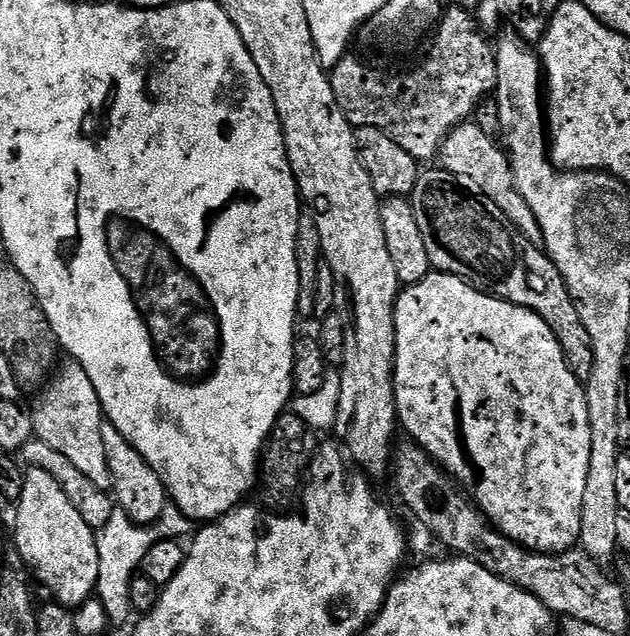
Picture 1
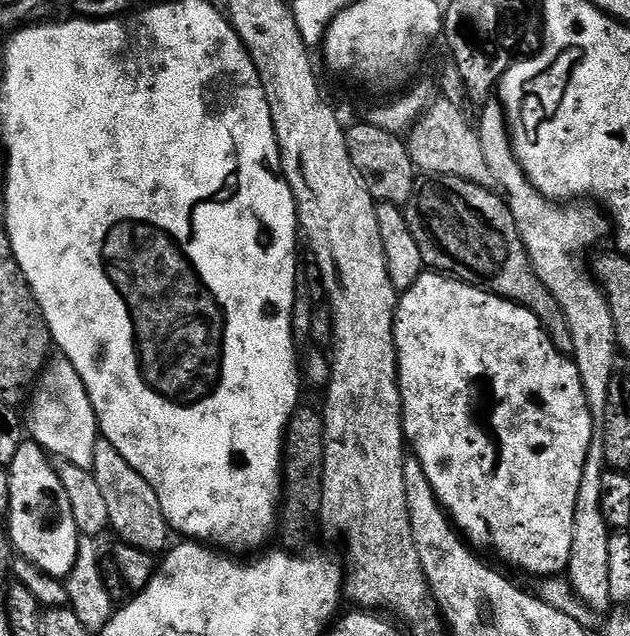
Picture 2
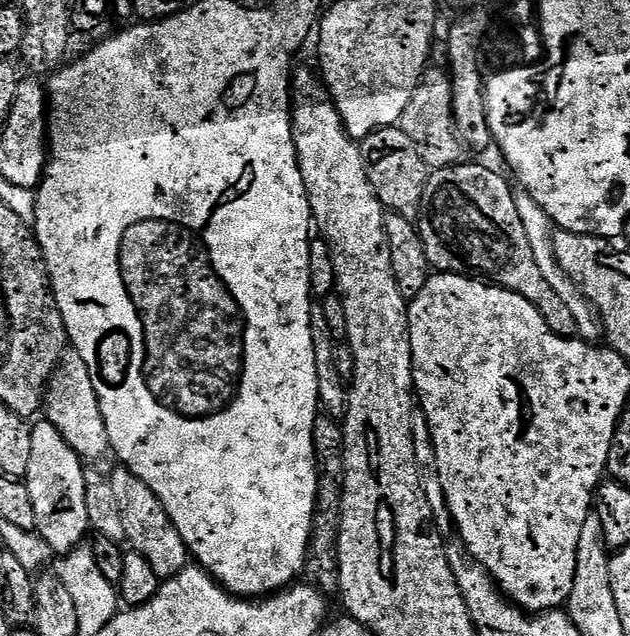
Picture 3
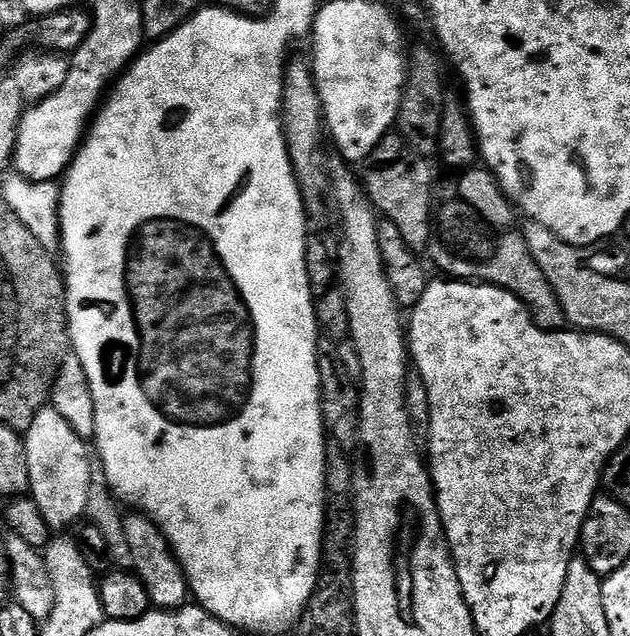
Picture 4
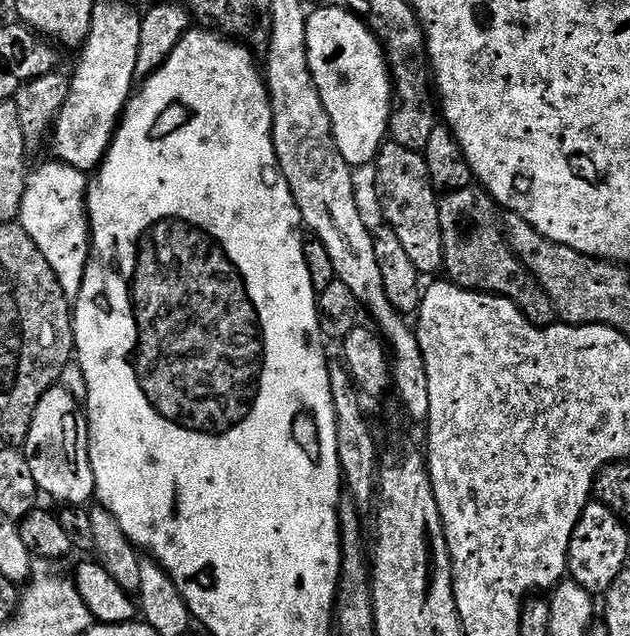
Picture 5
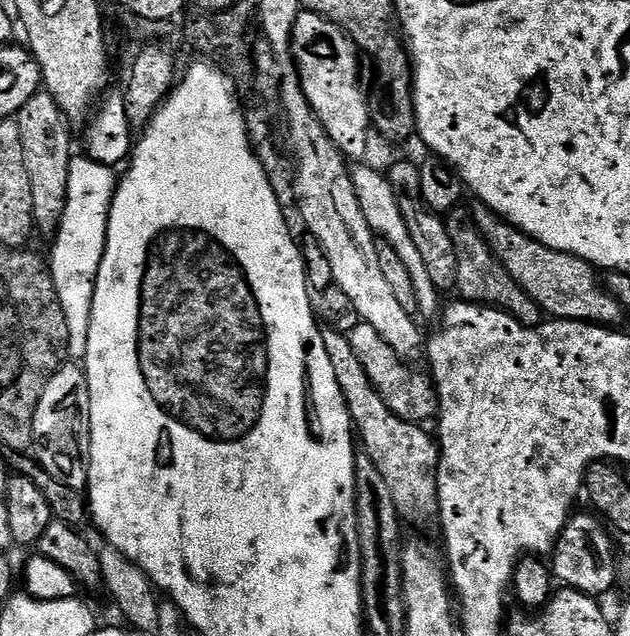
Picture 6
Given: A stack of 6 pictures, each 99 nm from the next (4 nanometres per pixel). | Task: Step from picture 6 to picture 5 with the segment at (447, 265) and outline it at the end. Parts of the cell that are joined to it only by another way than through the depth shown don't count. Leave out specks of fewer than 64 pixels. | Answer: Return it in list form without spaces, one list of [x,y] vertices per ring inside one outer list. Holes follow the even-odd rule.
[[[388,142],[381,148],[379,156],[374,161],[376,168],[376,192],[380,195],[380,208],[384,211],[383,223],[388,224],[394,234],[398,234],[410,262],[414,262],[414,270],[420,272],[421,277],[432,278],[435,272],[444,272],[444,251],[442,250],[442,226],[438,223],[440,201],[438,190],[432,185],[430,170],[426,170],[423,155],[414,150],[406,150],[406,146]]]

